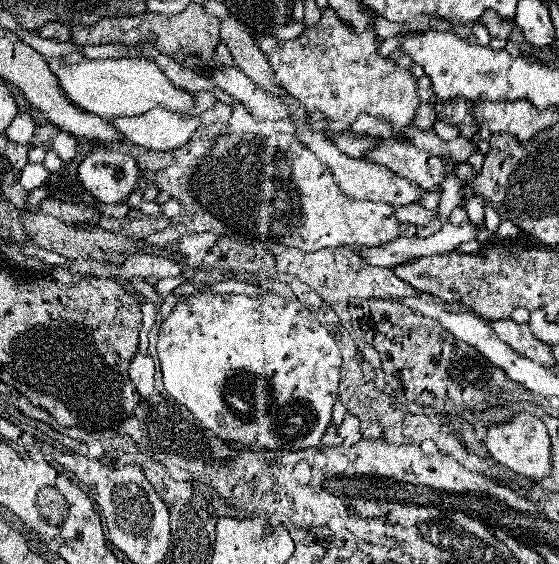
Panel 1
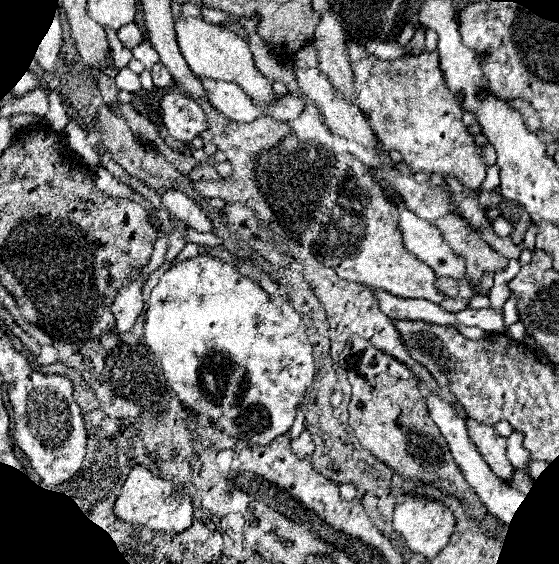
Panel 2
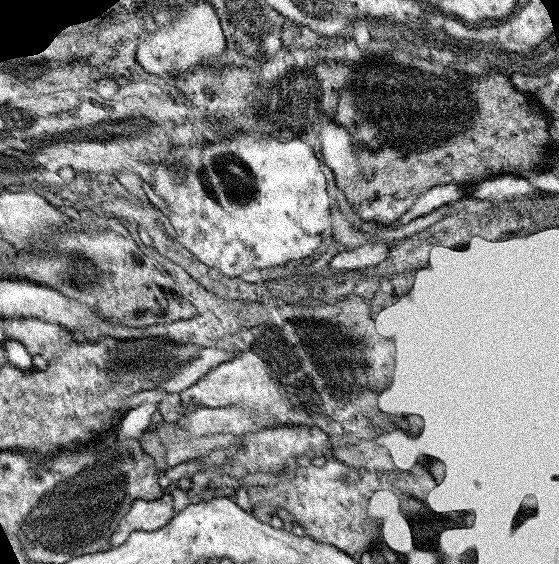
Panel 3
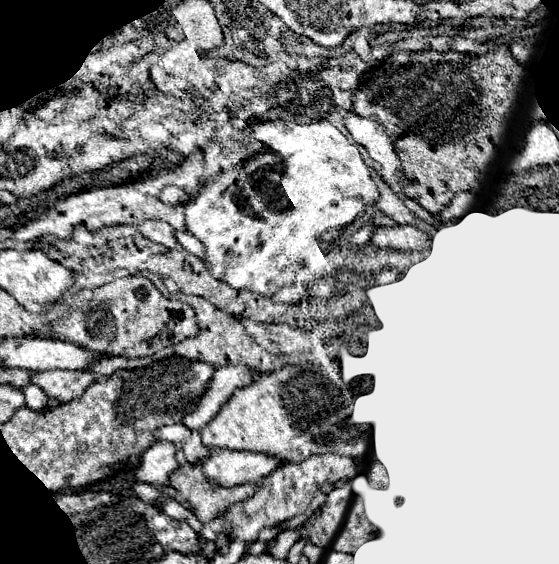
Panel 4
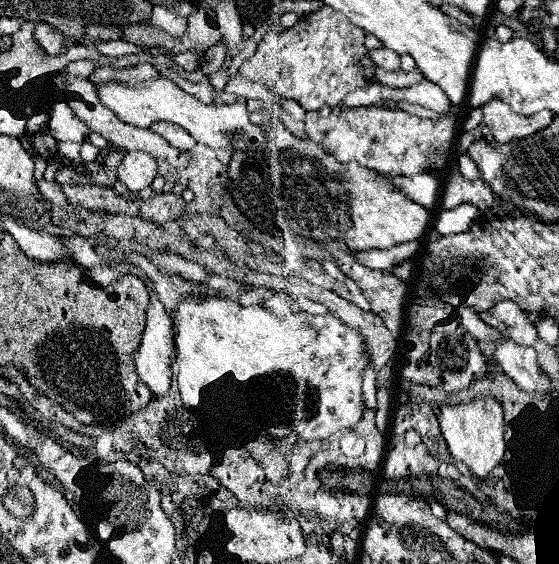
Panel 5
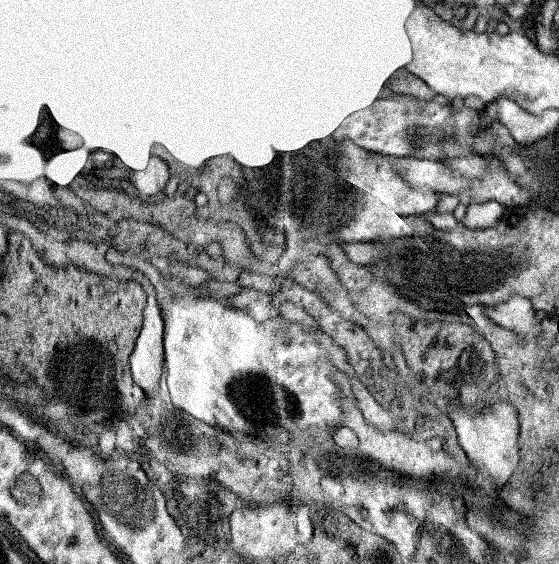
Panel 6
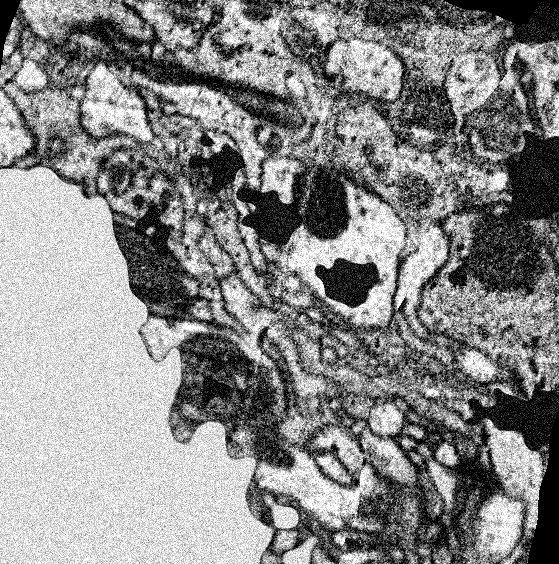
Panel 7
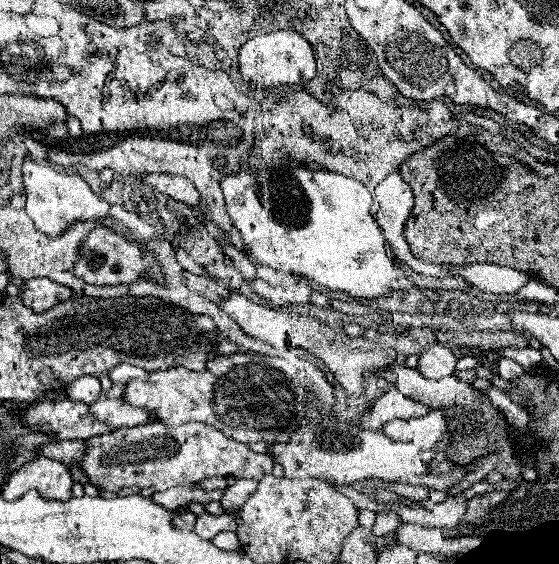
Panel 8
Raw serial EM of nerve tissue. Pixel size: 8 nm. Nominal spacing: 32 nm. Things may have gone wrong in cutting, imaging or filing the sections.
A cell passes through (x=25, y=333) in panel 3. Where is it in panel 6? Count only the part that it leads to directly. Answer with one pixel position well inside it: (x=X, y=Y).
(x=517, y=314)

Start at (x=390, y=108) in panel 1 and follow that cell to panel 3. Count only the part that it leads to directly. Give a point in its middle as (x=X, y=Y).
(x=344, y=506)

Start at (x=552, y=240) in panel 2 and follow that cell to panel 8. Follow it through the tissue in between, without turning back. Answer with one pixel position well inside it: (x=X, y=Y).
(x=51, y=479)

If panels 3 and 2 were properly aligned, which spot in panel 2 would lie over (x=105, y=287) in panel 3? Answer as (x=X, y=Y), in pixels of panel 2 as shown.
(x=409, y=416)

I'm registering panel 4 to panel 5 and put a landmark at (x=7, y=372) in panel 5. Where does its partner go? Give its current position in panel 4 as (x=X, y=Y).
(x=488, y=51)

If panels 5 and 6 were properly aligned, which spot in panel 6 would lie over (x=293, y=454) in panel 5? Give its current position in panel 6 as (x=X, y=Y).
(x=289, y=452)

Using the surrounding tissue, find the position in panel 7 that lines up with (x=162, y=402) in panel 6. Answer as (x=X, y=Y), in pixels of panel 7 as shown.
(x=417, y=227)

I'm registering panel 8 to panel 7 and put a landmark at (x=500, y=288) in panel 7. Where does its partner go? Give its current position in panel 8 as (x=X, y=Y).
(x=479, y=201)

